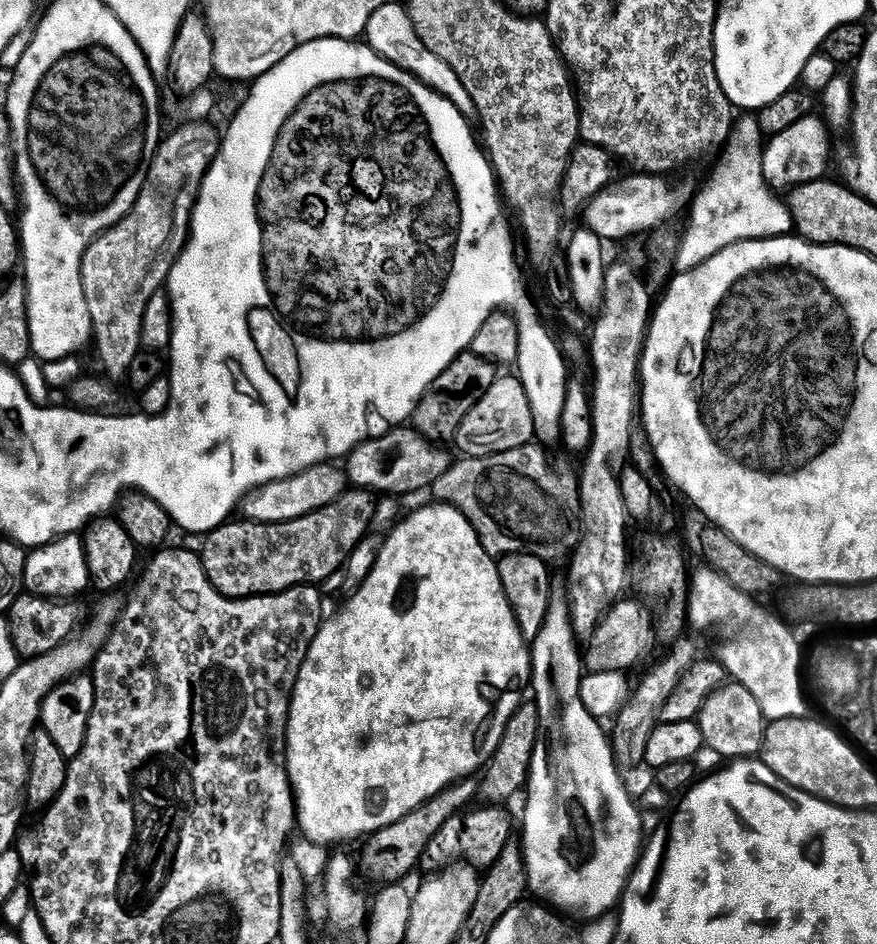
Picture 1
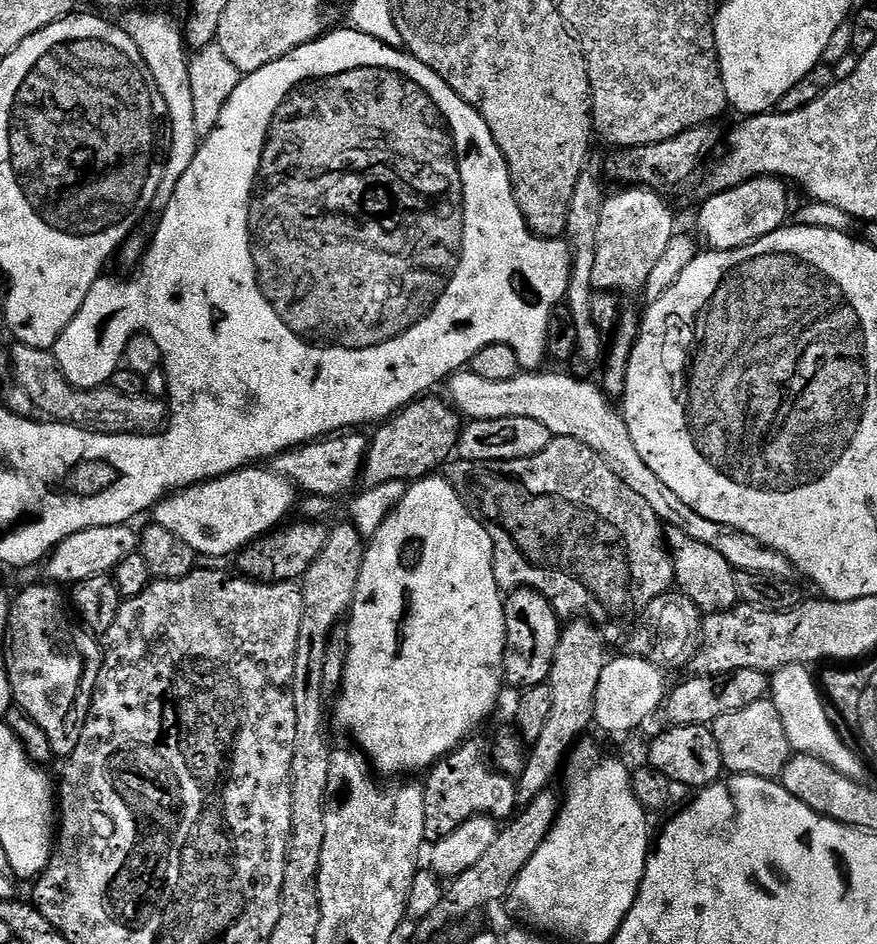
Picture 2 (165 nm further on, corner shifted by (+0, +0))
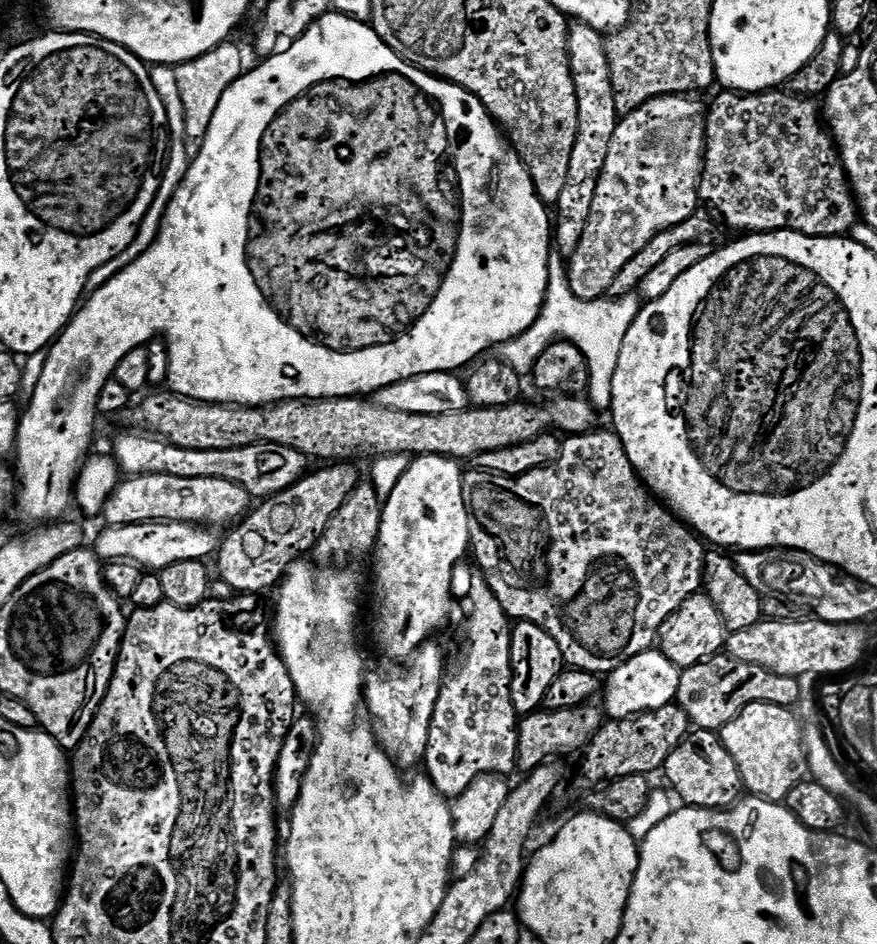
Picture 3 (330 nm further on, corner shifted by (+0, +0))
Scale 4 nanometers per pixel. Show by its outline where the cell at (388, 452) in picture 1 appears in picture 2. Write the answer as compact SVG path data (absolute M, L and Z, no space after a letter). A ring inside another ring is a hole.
M336 434L331 438L321 438L299 448L283 452L271 461L271 471L277 472L282 478L296 485L301 493L309 496L337 498L348 492L361 479L364 457L368 455L369 437L352 436L356 434Z

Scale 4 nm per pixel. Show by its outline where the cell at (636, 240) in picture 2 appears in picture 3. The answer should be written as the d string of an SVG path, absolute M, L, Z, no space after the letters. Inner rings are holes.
M695 95L686 96L659 96L642 106L638 110L621 115L620 124L614 130L614 138L610 141L610 154L606 157L606 166L602 166L602 174L598 178L598 190L594 193L594 206L590 209L590 222L586 222L586 230L582 234L582 242L578 242L578 250L567 261L568 285L570 290L581 294L607 294L610 290L610 282L618 278L622 266L654 238L654 234L662 234L662 230L670 230L670 226L678 226L678 222L686 222L686 218L693 216L698 211L698 201L700 200L700 170L704 166L704 122L706 119L706 104L703 99Z

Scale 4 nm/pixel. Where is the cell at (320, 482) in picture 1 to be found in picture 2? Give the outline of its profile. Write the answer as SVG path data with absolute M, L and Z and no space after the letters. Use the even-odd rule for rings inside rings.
M249 466L165 496L151 509L150 516L158 526L173 531L181 542L194 549L197 557L235 557L241 548L283 525L295 504L297 507L296 485L267 467Z

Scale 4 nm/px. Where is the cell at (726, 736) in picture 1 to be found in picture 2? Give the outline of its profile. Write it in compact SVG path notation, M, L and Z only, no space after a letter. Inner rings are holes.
M771 698L722 714L722 718L715 720L710 727L714 742L718 742L718 754L722 754L722 762L729 773L776 780L794 755L786 738L786 726L782 726L782 714L778 714L778 706L774 706Z

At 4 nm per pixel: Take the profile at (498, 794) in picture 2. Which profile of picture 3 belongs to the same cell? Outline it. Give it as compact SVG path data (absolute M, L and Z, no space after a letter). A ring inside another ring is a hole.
M461 566L456 569L454 573L454 596L455 604L450 613L451 623L457 624L460 627L462 635L468 639L468 645L464 648L464 653L460 656L460 665L456 668L456 673L449 675L444 681L442 690L438 694L438 702L434 706L434 718L430 718L430 738L428 739L428 749L422 761L423 767L426 769L428 781L434 786L434 790L438 790L438 794L442 794L445 798L455 798L463 794L466 786L473 784L478 778L483 776L503 776L505 778L511 777L511 773L515 773L516 769L516 746L517 746L517 723L518 715L514 708L514 702L511 701L511 680L512 680L512 666L510 662L510 638L512 637L513 621L502 610L502 606L498 602L498 598L494 598L494 594L490 590L490 586L484 580L483 575L479 571L473 570L471 572L467 566Z

